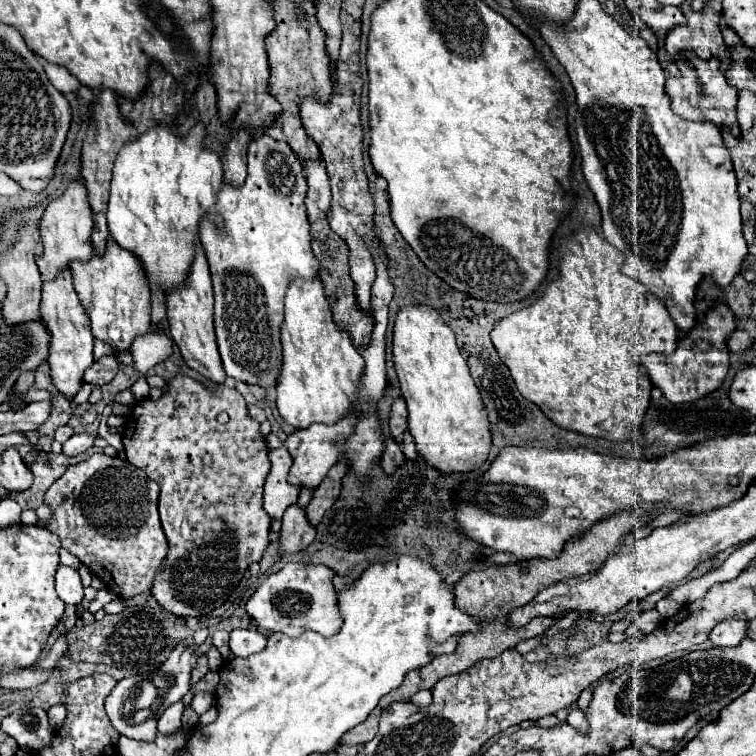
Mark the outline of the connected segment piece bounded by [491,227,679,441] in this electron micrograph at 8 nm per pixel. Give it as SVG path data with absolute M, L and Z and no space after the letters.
M581 227L580 230L574 232L570 236L564 238L563 243L559 245L561 257L561 273L559 279L551 281L545 289L545 293L541 295L541 299L537 299L533 305L529 305L523 311L511 313L509 317L505 317L503 321L499 321L495 325L495 329L491 331L491 341L493 347L497 349L499 359L507 365L519 393L533 401L543 413L545 417L549 417L555 425L561 425L563 429L569 431L577 431L581 435L591 435L591 437L603 437L609 441L627 441L633 439L639 431L643 431L643 419L645 413L649 409L649 401L651 401L651 381L647 377L647 373L643 371L641 365L641 355L643 353L673 353L673 349L677 347L677 327L669 317L669 311L665 307L663 301L659 301L655 295L649 295L649 291L635 279L631 279L629 275L623 273L623 263L625 263L625 255L621 251L617 251L607 239L603 239L601 235L597 235L591 227Z

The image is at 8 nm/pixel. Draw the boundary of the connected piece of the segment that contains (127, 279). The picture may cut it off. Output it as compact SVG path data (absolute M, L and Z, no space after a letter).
M113 239L105 249L105 255L93 255L91 261L71 263L75 291L81 297L81 305L85 305L85 313L89 317L89 329L93 329L93 337L111 345L117 353L131 351L135 337L149 333L151 325L151 291L145 283L145 275L141 273L141 261L131 251L121 249Z

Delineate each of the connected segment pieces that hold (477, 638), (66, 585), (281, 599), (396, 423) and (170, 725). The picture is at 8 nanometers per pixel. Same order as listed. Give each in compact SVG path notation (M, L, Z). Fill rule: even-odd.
M617 513L613 517L609 517L607 521L595 523L591 529L587 529L587 533L583 537L579 537L577 541L569 541L563 549L563 553L559 555L559 559L531 559L531 561L523 561L523 563L513 563L513 565L491 565L487 569L477 569L477 571L469 571L467 575L463 575L455 585L453 585L453 593L455 593L455 605L469 613L479 625L481 631L475 633L465 633L459 637L459 645L455 653L445 653L445 655L437 655L429 665L409 671L407 679L403 681L401 687L397 687L395 691L387 693L385 697L381 697L381 701L377 703L377 707L371 711L371 715L359 723L357 727L349 729L341 739L339 745L363 745L367 741L371 741L377 735L377 727L379 727L379 715L385 707L389 707L395 701L409 701L417 691L421 689L433 689L433 685L447 677L447 675L455 675L461 673L465 669L469 669L471 665L475 665L481 659L491 659L497 657L499 653L503 653L505 649L513 649L517 643L543 635L543 631L547 627L551 627L555 623L555 619L551 617L537 617L533 619L529 625L519 627L519 629L509 629L503 621L507 619L507 613L515 607L523 607L527 605L541 589L547 587L547 583L557 583L557 581L567 581L569 577L579 577L585 575L589 571L595 571L601 567L601 563L613 553L617 551L617 547L623 543L623 539L635 529L641 527L649 521L649 517L637 521L631 513Z
M59 565L55 579L57 579L57 595L61 597L63 603L79 605L83 601L83 585L75 569Z
M285 563L277 573L271 573L255 595L247 601L247 613L267 631L281 631L289 637L299 637L303 631L317 631L325 637L339 633L341 613L337 609L337 591L333 585L335 571L325 565Z
M397 399L391 409L391 419L389 419L389 429L391 437L397 443L403 443L403 433L407 431L407 407L403 399Z
M181 701L167 707L163 711L163 715L159 717L159 733L165 737L177 733L181 729L181 717L183 717L183 703Z

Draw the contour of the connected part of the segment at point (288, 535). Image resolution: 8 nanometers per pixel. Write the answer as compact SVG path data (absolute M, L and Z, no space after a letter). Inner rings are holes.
M297 505L289 507L281 519L281 531L279 531L281 555L303 551L311 545L313 539L315 539L315 527L307 521L305 511Z

